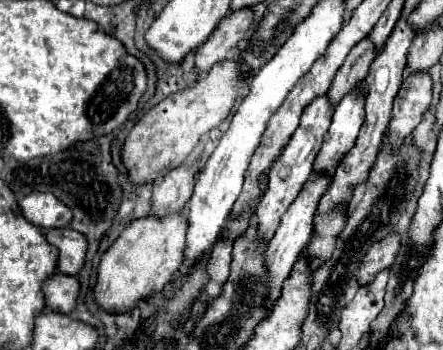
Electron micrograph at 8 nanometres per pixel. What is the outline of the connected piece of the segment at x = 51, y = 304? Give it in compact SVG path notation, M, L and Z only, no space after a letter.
M55 272L51 278L45 280L41 290L45 294L45 306L49 310L71 314L75 308L77 292L79 292L79 280L75 276Z

